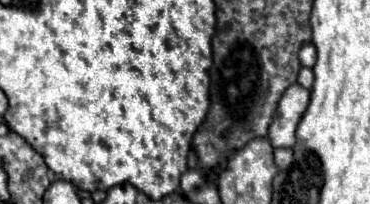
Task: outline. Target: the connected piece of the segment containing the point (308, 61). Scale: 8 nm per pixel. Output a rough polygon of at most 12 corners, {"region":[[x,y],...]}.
{"region":[[313,43],[301,47],[299,61],[303,67],[315,65]]}

